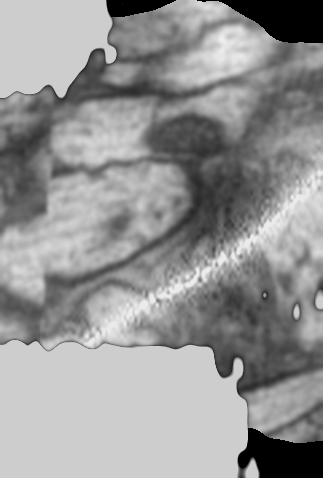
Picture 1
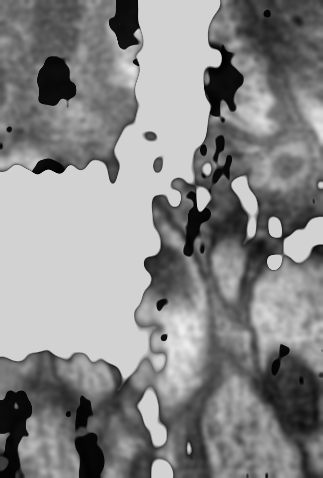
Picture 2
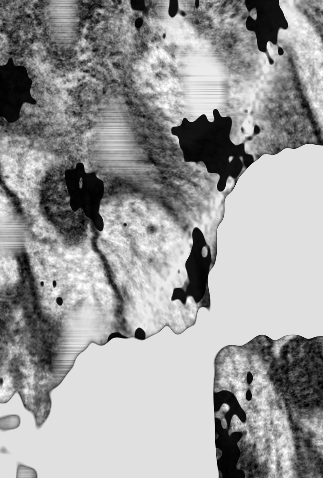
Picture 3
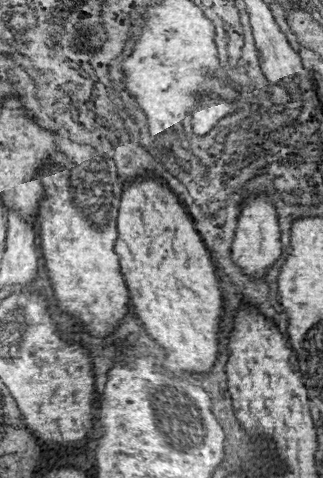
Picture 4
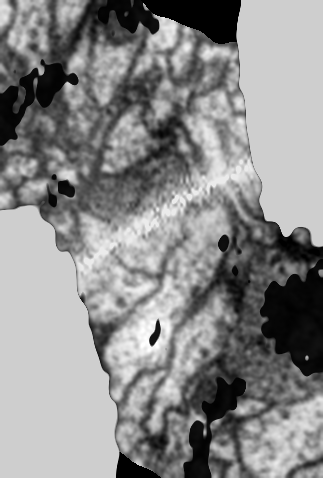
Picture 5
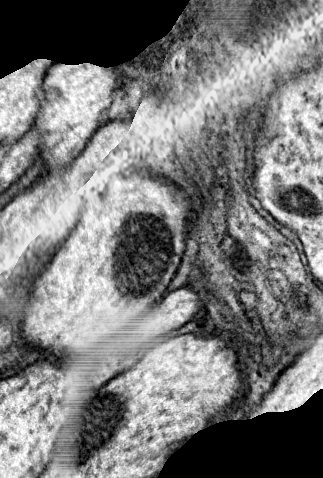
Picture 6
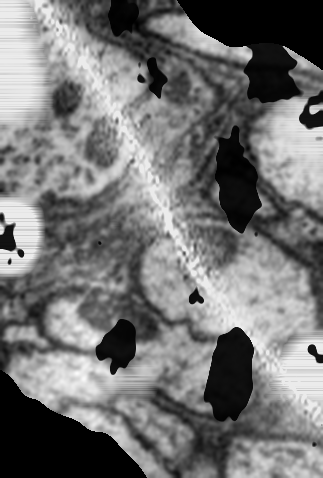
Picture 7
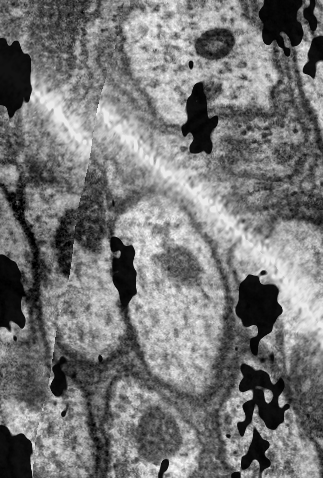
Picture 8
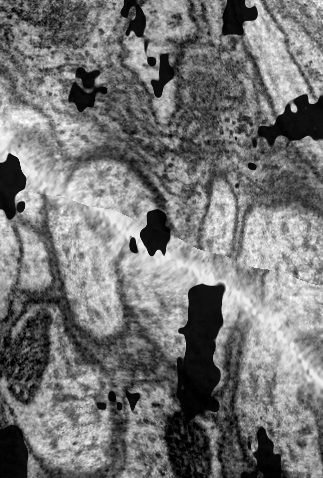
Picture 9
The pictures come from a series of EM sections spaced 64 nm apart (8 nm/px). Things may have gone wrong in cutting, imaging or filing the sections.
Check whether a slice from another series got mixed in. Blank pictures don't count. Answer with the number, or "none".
5

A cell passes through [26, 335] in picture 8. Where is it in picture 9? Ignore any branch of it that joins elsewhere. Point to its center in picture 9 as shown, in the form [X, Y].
[37, 272]

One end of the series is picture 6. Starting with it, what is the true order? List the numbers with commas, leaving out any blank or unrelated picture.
6, 7, 2, 8, 1, 3, 4, 9

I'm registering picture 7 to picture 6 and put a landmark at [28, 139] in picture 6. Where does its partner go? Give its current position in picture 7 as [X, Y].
[125, 409]

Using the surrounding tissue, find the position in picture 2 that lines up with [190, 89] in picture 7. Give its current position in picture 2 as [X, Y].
[294, 173]

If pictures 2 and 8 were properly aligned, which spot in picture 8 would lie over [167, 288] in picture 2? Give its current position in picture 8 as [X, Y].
[182, 284]

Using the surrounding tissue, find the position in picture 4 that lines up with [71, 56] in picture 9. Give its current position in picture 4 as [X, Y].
[85, 74]

